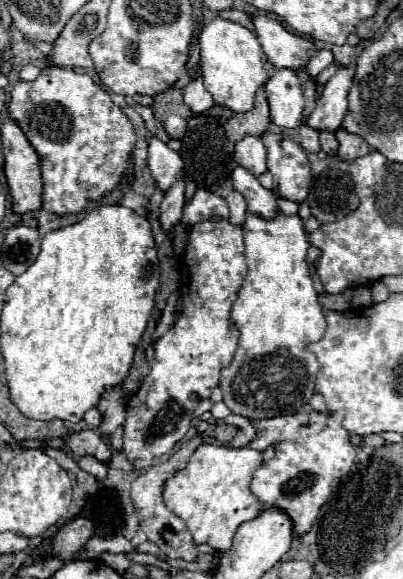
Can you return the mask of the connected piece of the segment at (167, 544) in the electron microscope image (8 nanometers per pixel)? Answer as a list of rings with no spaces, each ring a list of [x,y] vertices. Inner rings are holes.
[[[196,433],[192,439],[184,441],[182,447],[180,447],[166,463],[154,465],[154,467],[150,467],[148,471],[144,471],[140,477],[136,477],[136,479],[132,481],[132,489],[130,489],[132,505],[134,505],[134,511],[136,511],[136,515],[138,515],[140,529],[146,533],[146,537],[148,537],[152,543],[156,543],[156,545],[162,549],[162,553],[166,553],[170,559],[184,559],[184,561],[188,561],[188,563],[190,563],[190,561],[196,561],[196,557],[200,555],[200,553],[198,553],[198,543],[192,539],[192,533],[184,527],[184,523],[182,523],[178,517],[174,517],[174,515],[166,509],[166,505],[164,505],[164,501],[162,501],[162,489],[164,489],[164,483],[166,483],[174,473],[178,473],[180,469],[186,467],[190,455],[192,455],[200,445],[202,445],[202,435]]]

